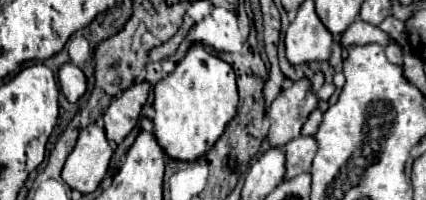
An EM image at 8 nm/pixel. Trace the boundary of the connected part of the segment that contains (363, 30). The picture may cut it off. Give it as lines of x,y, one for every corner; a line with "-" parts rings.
355,21
347,27
347,31
341,33
339,43
343,47
351,47
351,45
367,45
367,43
379,43
379,45
387,45
389,35
385,35
379,27
373,27
369,23
363,21

